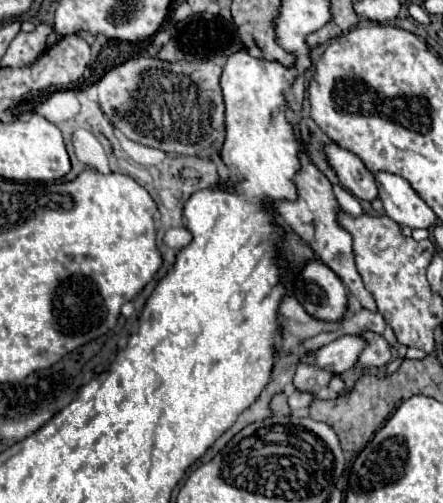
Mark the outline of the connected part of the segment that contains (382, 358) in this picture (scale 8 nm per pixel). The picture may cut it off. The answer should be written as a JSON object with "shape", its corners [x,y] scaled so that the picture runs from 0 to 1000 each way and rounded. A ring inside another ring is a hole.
{"shape":[[[828,654],[819,658],[819,670],[824,670],[828,686],[806,714],[806,726],[810,730],[865,730],[865,726],[874,726],[887,706],[883,706],[883,690],[869,678],[869,670],[851,666],[842,658],[828,658]]]}

